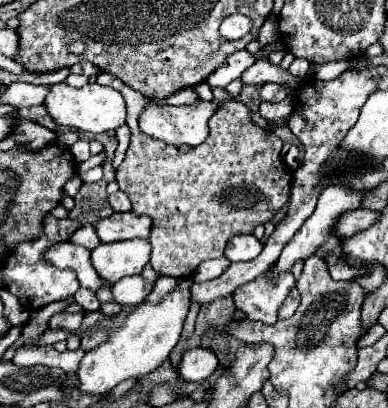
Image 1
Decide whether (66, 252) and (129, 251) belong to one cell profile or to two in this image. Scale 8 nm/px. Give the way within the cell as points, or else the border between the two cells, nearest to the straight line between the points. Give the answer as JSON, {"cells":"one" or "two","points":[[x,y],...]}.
{"cells":"two","points":[[91,251],[91,263],[94,267],[94,270],[96,270],[98,276],[103,281],[109,282],[111,285]]}

